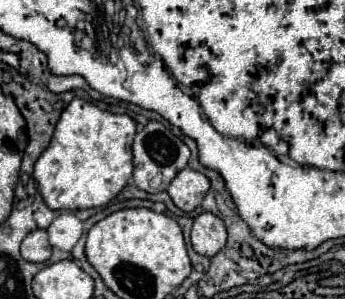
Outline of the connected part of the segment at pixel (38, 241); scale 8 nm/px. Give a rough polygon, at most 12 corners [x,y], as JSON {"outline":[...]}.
{"outline":[[35,230],[21,242],[21,256],[47,262],[51,246],[45,230]]}

